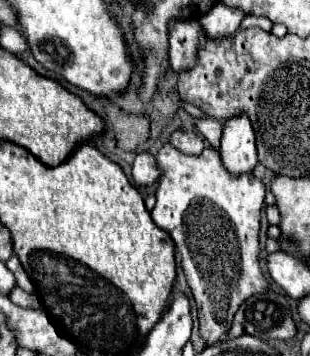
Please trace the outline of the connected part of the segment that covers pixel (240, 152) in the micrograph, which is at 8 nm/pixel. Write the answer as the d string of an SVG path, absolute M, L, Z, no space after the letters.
M240 114L234 120L224 122L220 160L222 160L222 166L232 176L252 174L254 166L258 164L256 136L246 114Z

